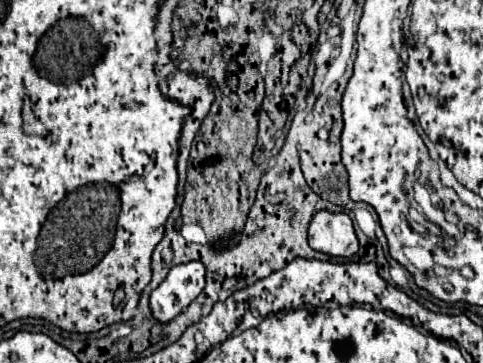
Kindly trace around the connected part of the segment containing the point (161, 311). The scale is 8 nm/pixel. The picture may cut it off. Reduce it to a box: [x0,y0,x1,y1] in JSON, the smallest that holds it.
[151,262,205,324]

